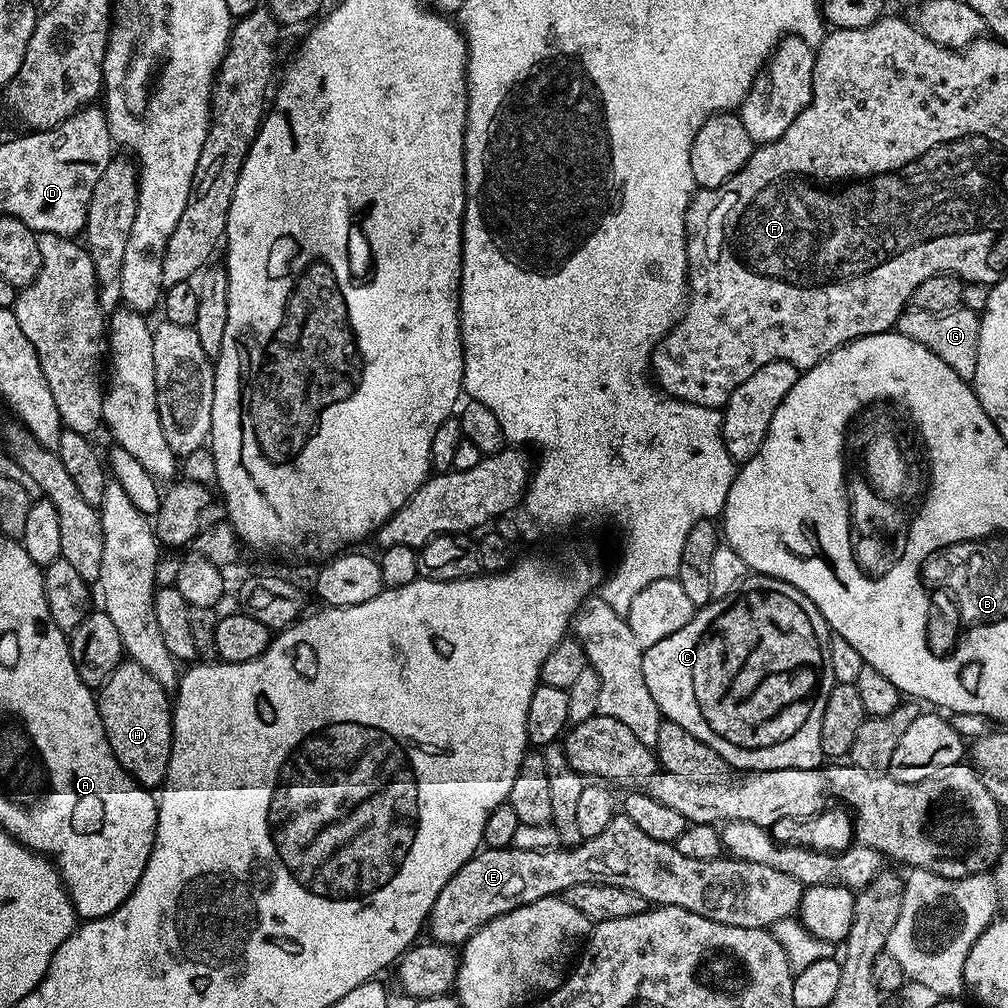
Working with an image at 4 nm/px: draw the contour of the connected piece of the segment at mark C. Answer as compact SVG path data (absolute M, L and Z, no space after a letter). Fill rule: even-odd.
M749 575L734 594L721 600L713 599L712 603L699 609L692 620L686 622L682 630L678 630L678 634L670 634L670 638L662 638L662 642L644 649L642 674L646 678L646 690L650 690L661 713L682 726L682 730L690 730L694 738L706 742L706 746L710 746L724 759L725 765L732 767L733 764L736 768L744 768L740 770L754 773L783 768L818 768L825 761L822 750L822 714L826 710L827 692L836 683L834 670L830 666L830 629L818 606L814 606L814 602L810 602L810 598L793 584L775 580L772 576Z

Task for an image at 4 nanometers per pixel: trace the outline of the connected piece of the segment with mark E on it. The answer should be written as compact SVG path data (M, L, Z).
M617 814L594 838L584 840L574 848L551 848L550 850L522 850L518 847L484 848L465 862L458 874L442 886L442 894L434 898L434 906L426 921L427 931L432 931L431 939L437 944L462 946L486 922L506 914L523 904L538 902L547 896L559 896L570 886L578 886L581 882L596 882L606 886L629 888L653 905L670 908L685 908L702 918L710 918L714 922L722 922L726 926L742 926L743 928L771 929L780 920L797 915L800 899L804 896L805 885L799 884L790 874L782 874L782 870L770 870L758 862L717 858L699 860L686 858L676 849L675 844L658 842L650 838L630 818Z

